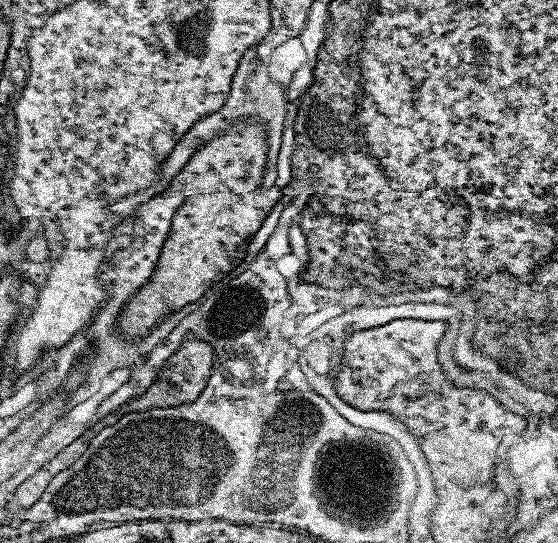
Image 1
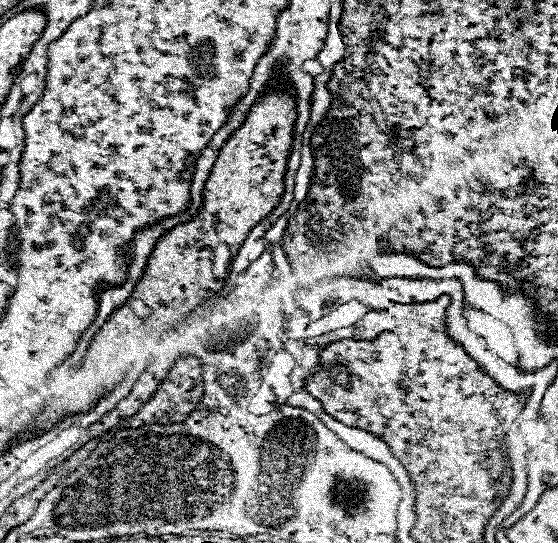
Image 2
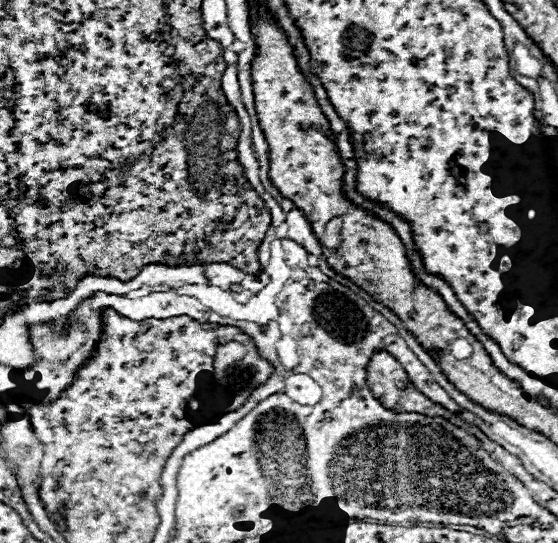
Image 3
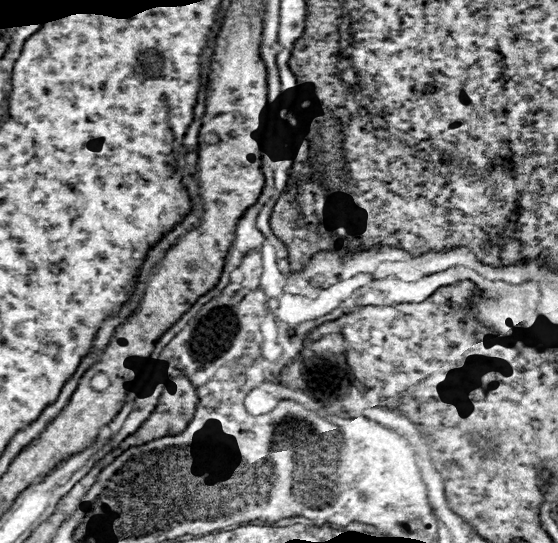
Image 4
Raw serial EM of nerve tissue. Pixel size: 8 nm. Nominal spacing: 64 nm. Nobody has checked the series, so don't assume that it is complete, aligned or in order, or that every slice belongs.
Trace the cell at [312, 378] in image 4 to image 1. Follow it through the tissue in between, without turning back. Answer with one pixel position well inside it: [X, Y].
[394, 368]

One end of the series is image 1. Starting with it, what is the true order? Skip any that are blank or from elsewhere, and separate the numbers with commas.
1, 2, 3, 4

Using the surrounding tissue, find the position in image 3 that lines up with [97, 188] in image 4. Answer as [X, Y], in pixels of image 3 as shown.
[434, 157]

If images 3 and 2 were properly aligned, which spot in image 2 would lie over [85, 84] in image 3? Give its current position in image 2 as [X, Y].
[461, 71]

